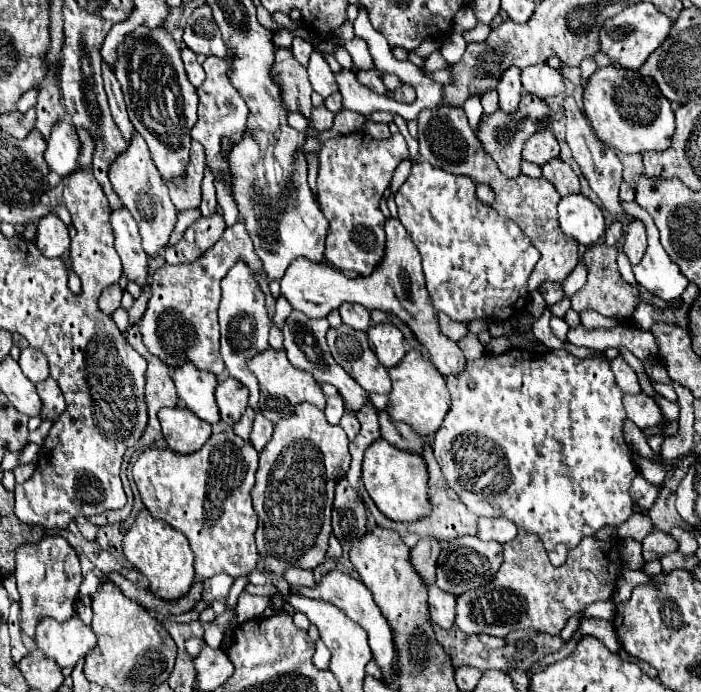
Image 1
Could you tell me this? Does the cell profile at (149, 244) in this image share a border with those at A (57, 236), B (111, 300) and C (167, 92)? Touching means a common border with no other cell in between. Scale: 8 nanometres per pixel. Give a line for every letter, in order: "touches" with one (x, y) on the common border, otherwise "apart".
A: apart
B: apart
C: touches (151, 157)

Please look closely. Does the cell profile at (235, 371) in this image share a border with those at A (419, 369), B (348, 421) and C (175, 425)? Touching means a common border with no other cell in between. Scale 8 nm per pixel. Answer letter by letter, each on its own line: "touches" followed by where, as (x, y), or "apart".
A: apart
B: apart
C: apart

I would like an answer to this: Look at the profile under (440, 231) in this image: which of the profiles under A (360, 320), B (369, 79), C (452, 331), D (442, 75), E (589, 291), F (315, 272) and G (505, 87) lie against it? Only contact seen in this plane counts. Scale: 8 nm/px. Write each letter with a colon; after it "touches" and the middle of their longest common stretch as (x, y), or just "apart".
A: apart
B: apart
C: touches (451, 318)
D: apart
E: apart
F: touches (420, 262)
G: apart

